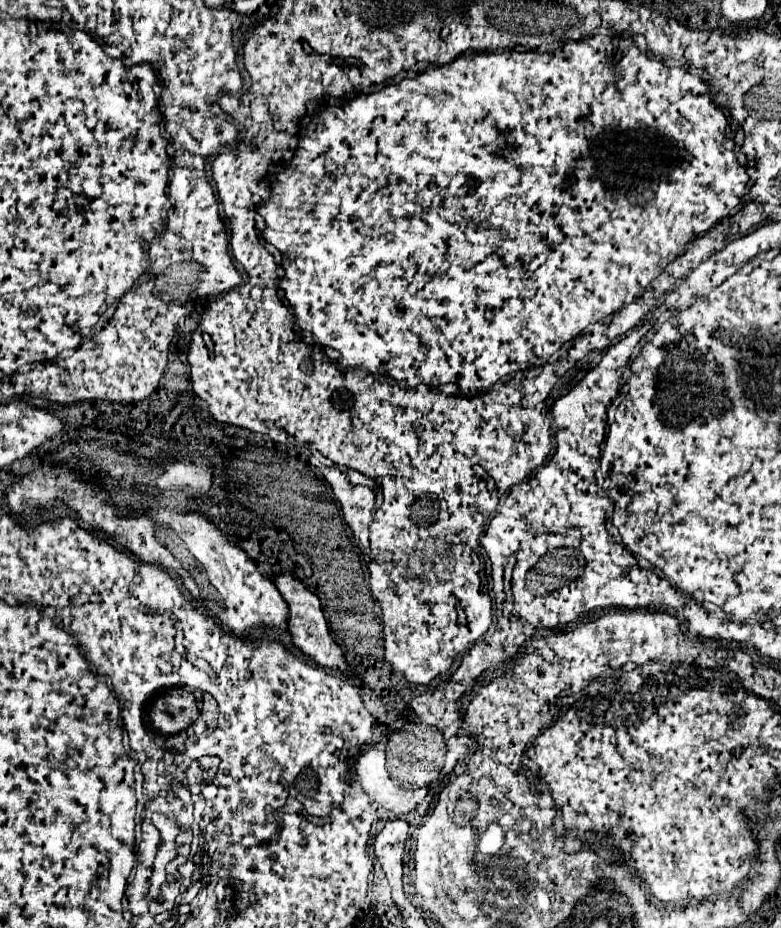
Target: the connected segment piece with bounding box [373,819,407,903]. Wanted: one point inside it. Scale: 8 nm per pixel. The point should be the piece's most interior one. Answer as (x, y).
(389, 844)

